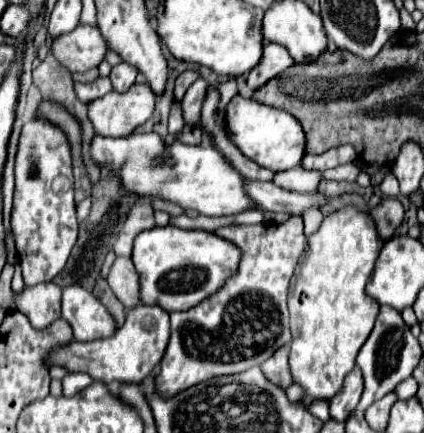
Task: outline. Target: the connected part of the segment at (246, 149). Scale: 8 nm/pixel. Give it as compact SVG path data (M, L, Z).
M236 95L228 107L226 107L226 131L230 133L230 139L238 149L242 149L242 155L248 157L250 161L270 169L270 171L288 171L292 167L298 167L302 157L304 157L304 131L298 125L298 121L280 109L262 105L254 99Z

